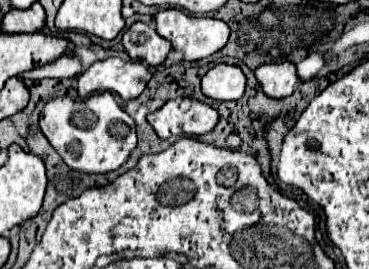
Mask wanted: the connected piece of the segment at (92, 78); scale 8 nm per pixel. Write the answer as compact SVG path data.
M107 58L93 62L79 78L77 92L81 98L89 98L95 92L115 92L123 100L137 98L147 82L151 72L141 62L125 62L121 58Z

